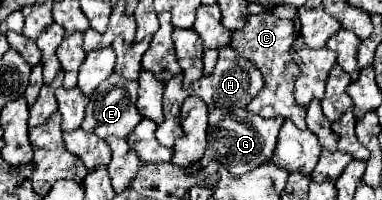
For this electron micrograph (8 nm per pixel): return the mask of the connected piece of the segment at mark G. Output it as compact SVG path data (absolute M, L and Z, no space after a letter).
M210 109L208 143L206 143L206 153L200 159L200 167L206 167L210 161L218 161L236 177L260 167L260 163L272 159L276 149L276 135L282 123L284 119L264 119L260 115L252 115L246 109L234 109L234 111Z

